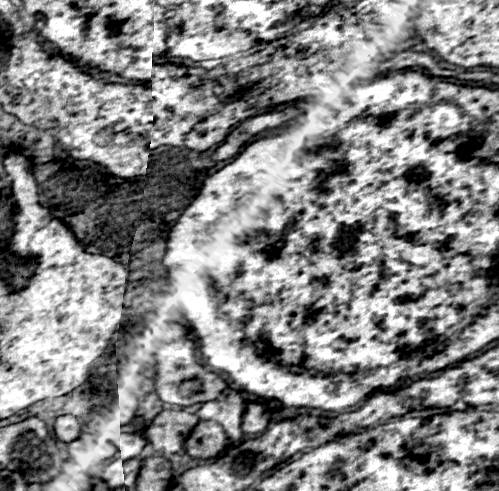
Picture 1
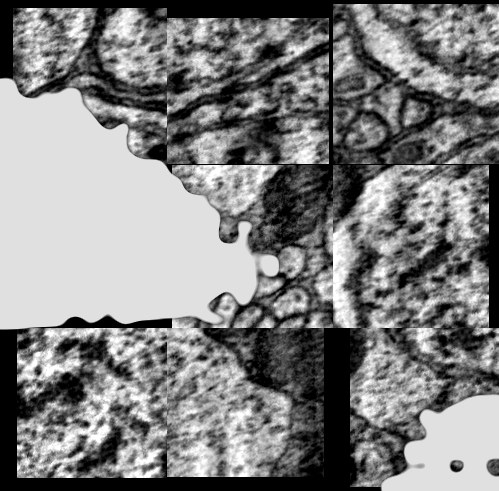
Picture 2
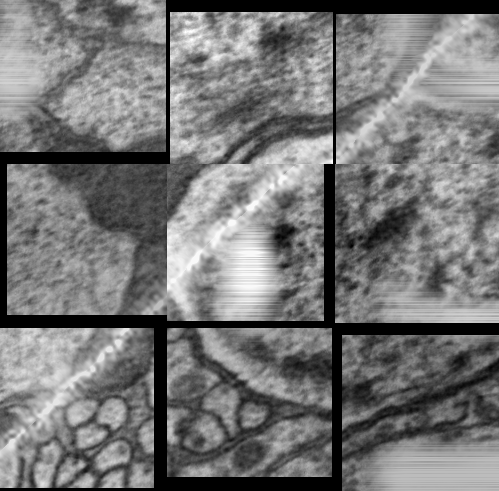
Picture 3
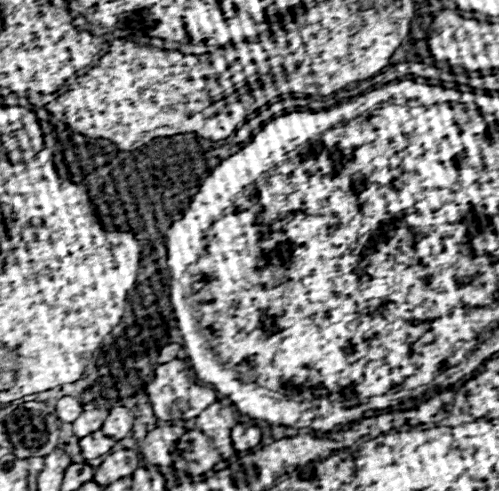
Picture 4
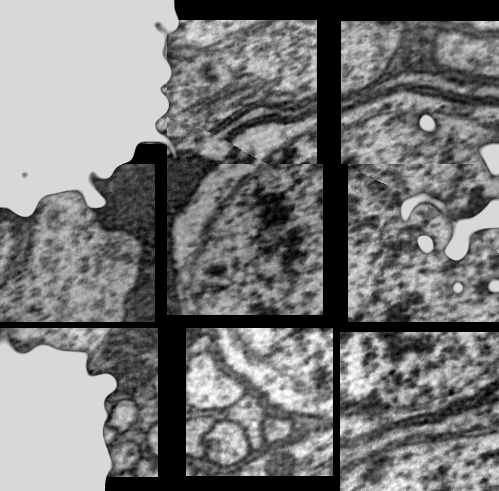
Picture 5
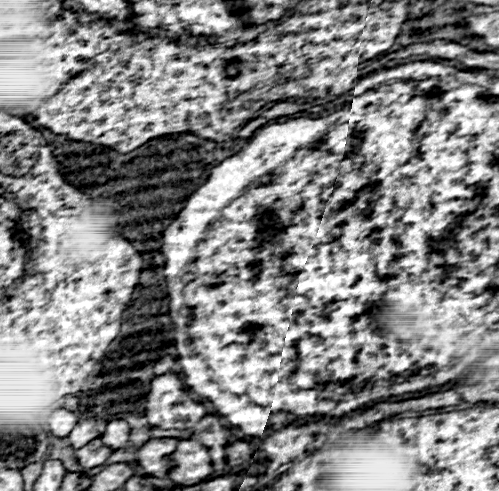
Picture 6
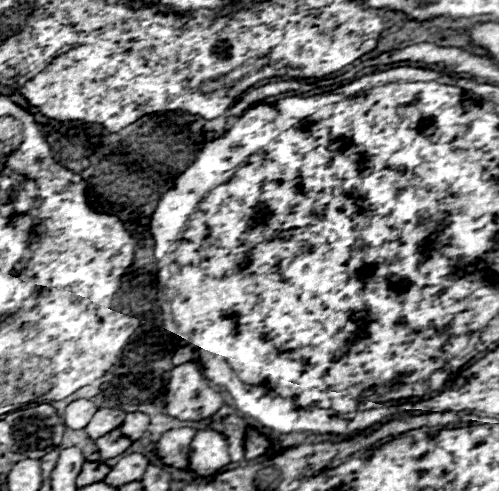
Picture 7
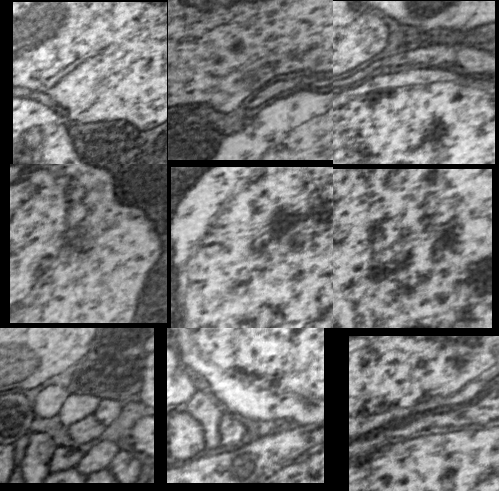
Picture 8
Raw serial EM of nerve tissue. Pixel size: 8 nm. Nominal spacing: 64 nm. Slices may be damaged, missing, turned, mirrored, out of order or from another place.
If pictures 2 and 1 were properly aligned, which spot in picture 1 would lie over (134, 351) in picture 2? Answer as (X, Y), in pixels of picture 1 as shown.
(455, 182)

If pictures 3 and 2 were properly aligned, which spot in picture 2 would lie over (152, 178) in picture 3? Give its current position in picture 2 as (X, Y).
(310, 333)

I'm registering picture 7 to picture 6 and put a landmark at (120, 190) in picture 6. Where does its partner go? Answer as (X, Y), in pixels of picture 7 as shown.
(109, 173)

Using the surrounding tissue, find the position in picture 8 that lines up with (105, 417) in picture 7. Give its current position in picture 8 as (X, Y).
(77, 405)

